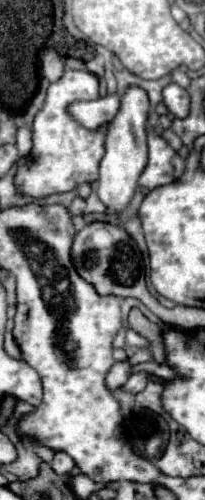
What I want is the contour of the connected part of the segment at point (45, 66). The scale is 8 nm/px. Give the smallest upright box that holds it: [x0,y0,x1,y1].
[39,48,65,82]

